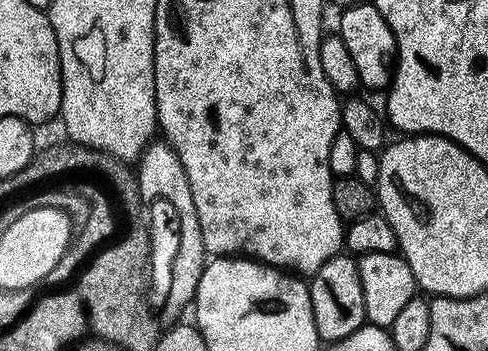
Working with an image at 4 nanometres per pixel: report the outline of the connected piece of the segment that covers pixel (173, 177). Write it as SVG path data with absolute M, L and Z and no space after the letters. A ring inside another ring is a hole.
M154 142L143 151L136 164L140 192L147 201L167 200L178 211L178 249L174 252L174 261L170 264L170 289L166 292L166 308L178 312L181 308L189 309L198 293L200 278L208 263L208 253L202 235L200 222L196 218L196 202L192 202L192 190L180 166L180 158L166 142Z

